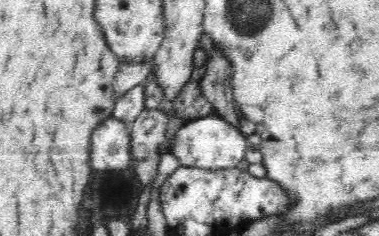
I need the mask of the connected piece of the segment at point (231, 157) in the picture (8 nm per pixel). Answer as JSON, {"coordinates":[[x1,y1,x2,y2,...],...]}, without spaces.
{"coordinates":[[212,114,188,122,181,127,175,138,169,141,168,150,180,163,182,169,204,171,232,170,244,159,244,153,249,149,246,137,226,123,224,119]]}

